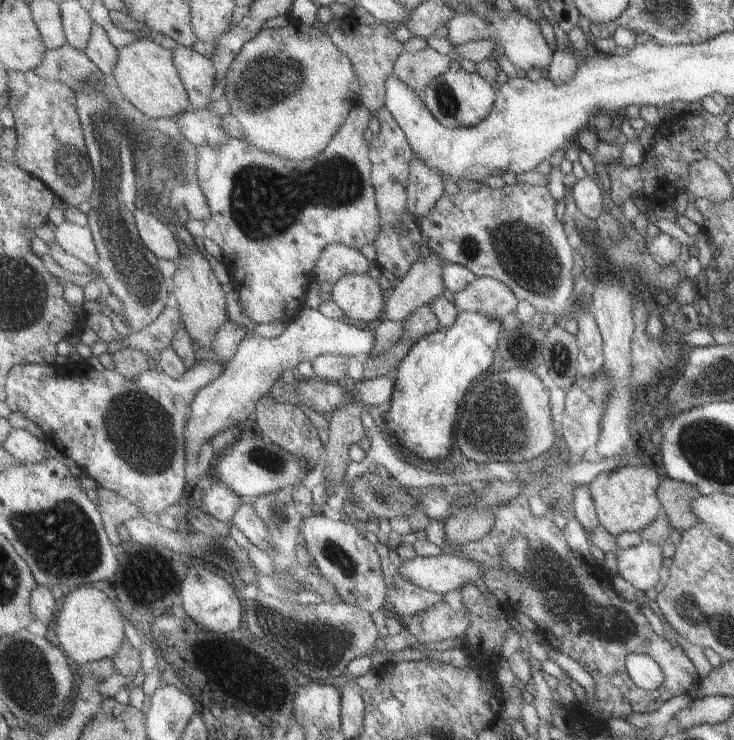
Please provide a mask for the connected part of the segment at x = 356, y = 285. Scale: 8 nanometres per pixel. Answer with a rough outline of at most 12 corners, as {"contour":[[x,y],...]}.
{"contour":[[369,273],[343,276],[332,295],[351,321],[385,314],[384,290]]}

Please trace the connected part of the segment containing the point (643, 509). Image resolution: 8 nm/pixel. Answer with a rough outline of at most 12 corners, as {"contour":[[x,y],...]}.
{"contour":[[656,463],[619,466],[588,486],[615,537],[661,514]]}

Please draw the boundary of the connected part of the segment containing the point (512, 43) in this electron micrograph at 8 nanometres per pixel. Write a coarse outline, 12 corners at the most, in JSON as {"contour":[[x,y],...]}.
{"contour":[[456,13],[445,24],[454,47],[492,39],[522,75],[545,74],[556,51],[538,22]]}

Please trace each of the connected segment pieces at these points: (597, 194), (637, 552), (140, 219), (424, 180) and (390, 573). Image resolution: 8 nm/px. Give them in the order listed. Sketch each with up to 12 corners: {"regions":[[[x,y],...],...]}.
{"regions":[[[588,174],[571,195],[580,215],[596,220],[605,208],[601,188]],[[642,540],[611,565],[634,588],[659,582],[661,546]],[[135,212],[142,238],[159,258],[183,256],[176,231],[156,214]],[[415,154],[409,209],[417,221],[443,195],[442,176]],[[383,559],[394,615],[409,619],[444,602],[444,596],[403,577]]]}

